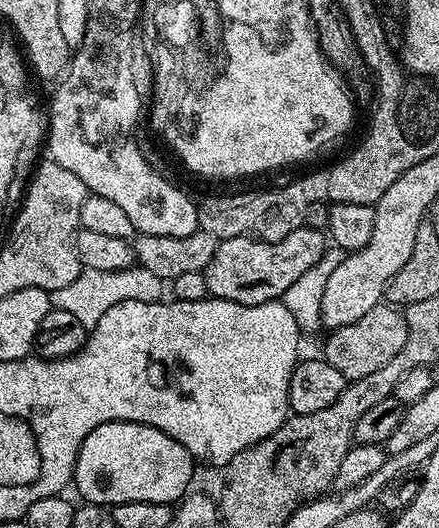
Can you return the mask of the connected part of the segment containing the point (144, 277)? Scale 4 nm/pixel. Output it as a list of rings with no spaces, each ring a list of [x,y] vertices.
[[[132,265],[125,270],[114,270],[113,273],[102,272],[101,269],[82,268],[76,281],[70,282],[64,288],[50,294],[51,304],[59,309],[65,309],[71,313],[83,325],[89,329],[95,327],[97,321],[121,301],[145,301],[146,303],[157,303],[165,295],[165,281],[152,270],[147,270],[138,265]]]

